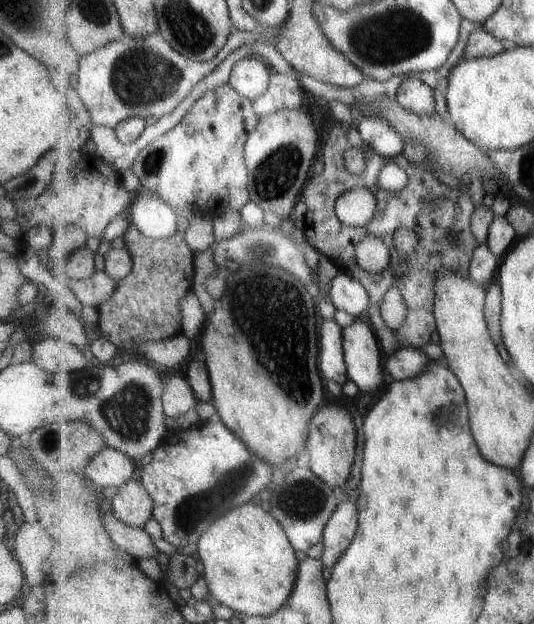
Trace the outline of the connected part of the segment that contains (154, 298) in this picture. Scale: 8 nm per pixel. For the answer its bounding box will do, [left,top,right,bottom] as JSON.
[98,215,195,355]

